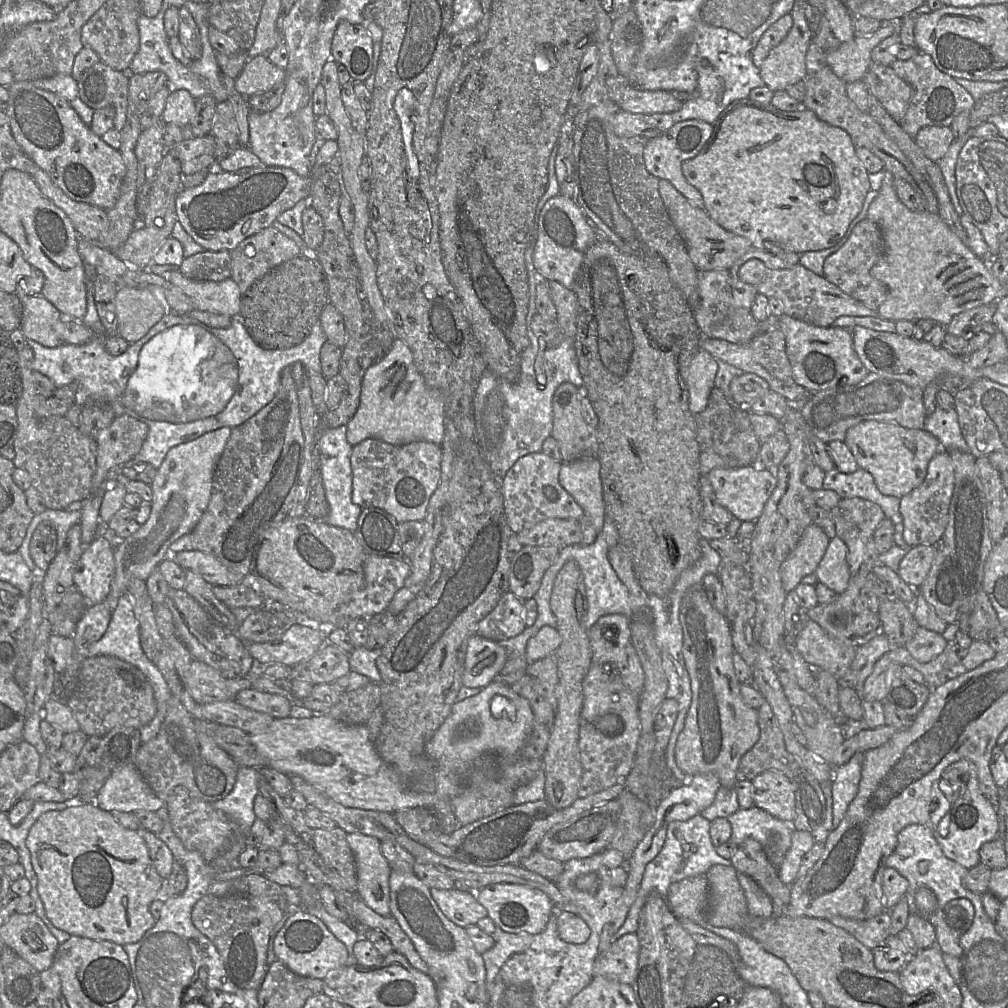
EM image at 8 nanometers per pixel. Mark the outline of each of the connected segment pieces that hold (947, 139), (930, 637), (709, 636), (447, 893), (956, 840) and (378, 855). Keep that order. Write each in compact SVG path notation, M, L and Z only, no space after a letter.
M925 126L914 140L924 155L937 163L945 156L954 138L951 127Z
M918 626L915 635L905 644L905 647L918 662L927 663L940 655L947 643L942 634Z
M692 586L684 592L679 608L679 622L683 631L682 654L691 682L692 700L676 742L675 761L686 775L710 773L718 777L722 786L732 789L738 781L736 773L741 758L760 737L758 710L745 704L741 697L741 683L733 666L735 651L728 622L712 606L702 586Z
M430 888L430 893L443 914L464 929L488 917L486 908L477 901L474 892Z
M968 760L965 765L966 770L960 771L952 783L940 780L941 794L936 796L927 826L944 856L970 870L980 864L981 846L997 838L999 825L995 806L979 790L976 766Z
M347 833L357 872L357 897L382 916L390 916L389 879L392 868L381 851L381 841L373 836Z

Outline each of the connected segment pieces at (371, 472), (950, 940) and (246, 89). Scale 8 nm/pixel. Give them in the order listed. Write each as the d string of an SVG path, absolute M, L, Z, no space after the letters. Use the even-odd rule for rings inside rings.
M368 438L352 448L352 501L362 508L382 509L398 523L423 521L429 500L441 480L441 460L441 447L432 442L392 445Z
M964 898L951 900L937 913L935 945L943 953L959 958L962 954L959 939L972 925L974 907Z
M265 55L248 58L235 80L235 90L245 98L265 93L284 83L286 68L271 63Z

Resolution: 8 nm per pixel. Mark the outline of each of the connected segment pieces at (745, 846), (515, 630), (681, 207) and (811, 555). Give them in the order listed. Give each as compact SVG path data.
M746 838L731 857L731 866L738 873L744 873L753 878L770 896L778 907L778 915L782 915L791 897L790 886L784 884L759 842Z
M511 591L505 592L494 609L477 625L476 634L502 641L520 634L526 627L523 601Z
M659 179L658 189L668 215L683 239L688 255L698 271L730 269L752 246L745 237L719 226L706 211L692 206L667 180Z
M810 524L799 542L780 566L780 577L786 593L791 593L802 578L814 573L823 558L830 539L816 524Z

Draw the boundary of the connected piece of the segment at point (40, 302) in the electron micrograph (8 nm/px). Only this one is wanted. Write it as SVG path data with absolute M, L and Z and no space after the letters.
M29 296L23 300L22 321L19 330L28 339L47 348L61 344L56 325L61 313L43 296Z

